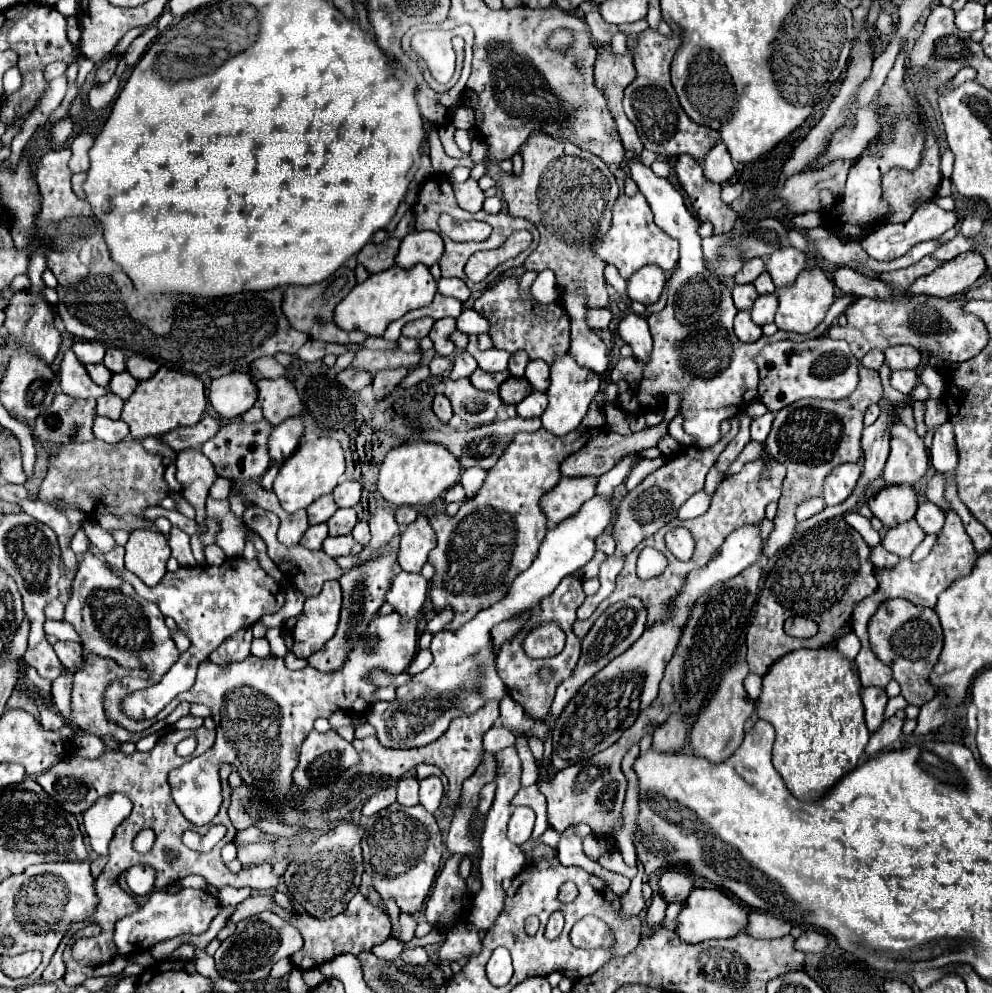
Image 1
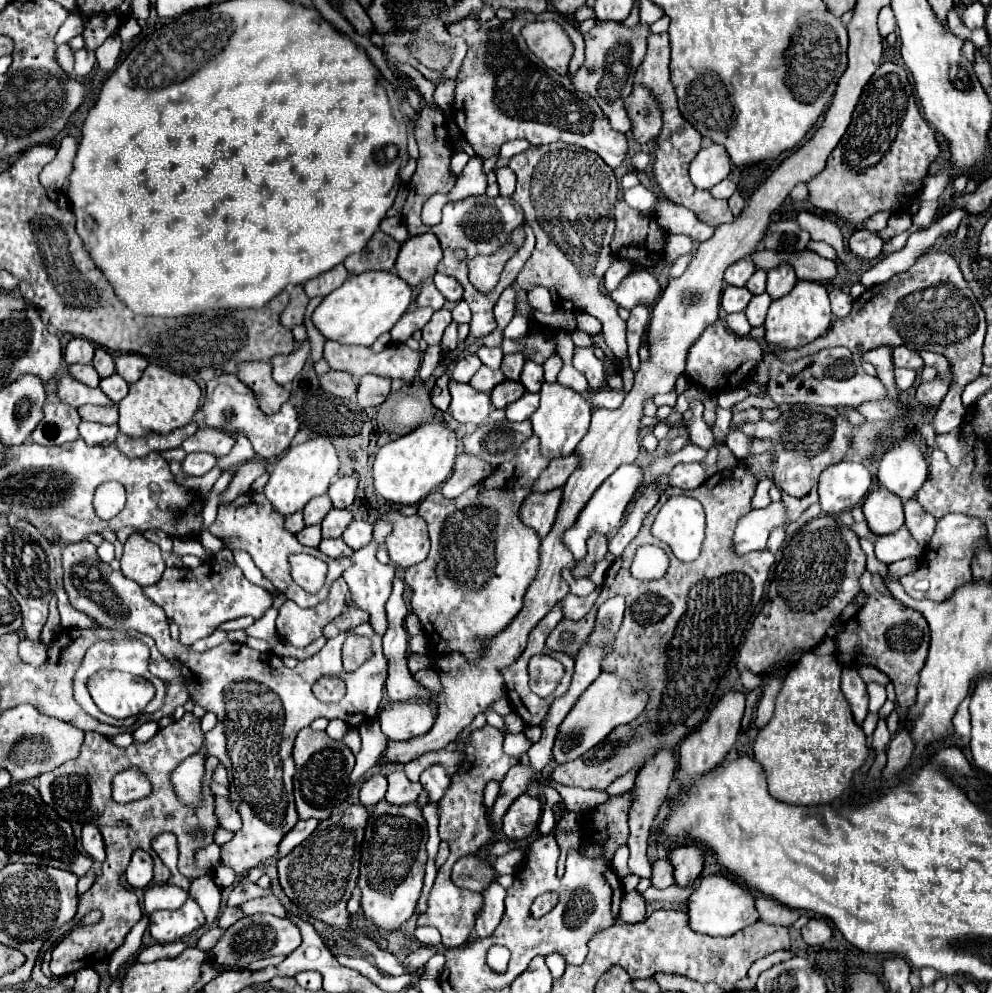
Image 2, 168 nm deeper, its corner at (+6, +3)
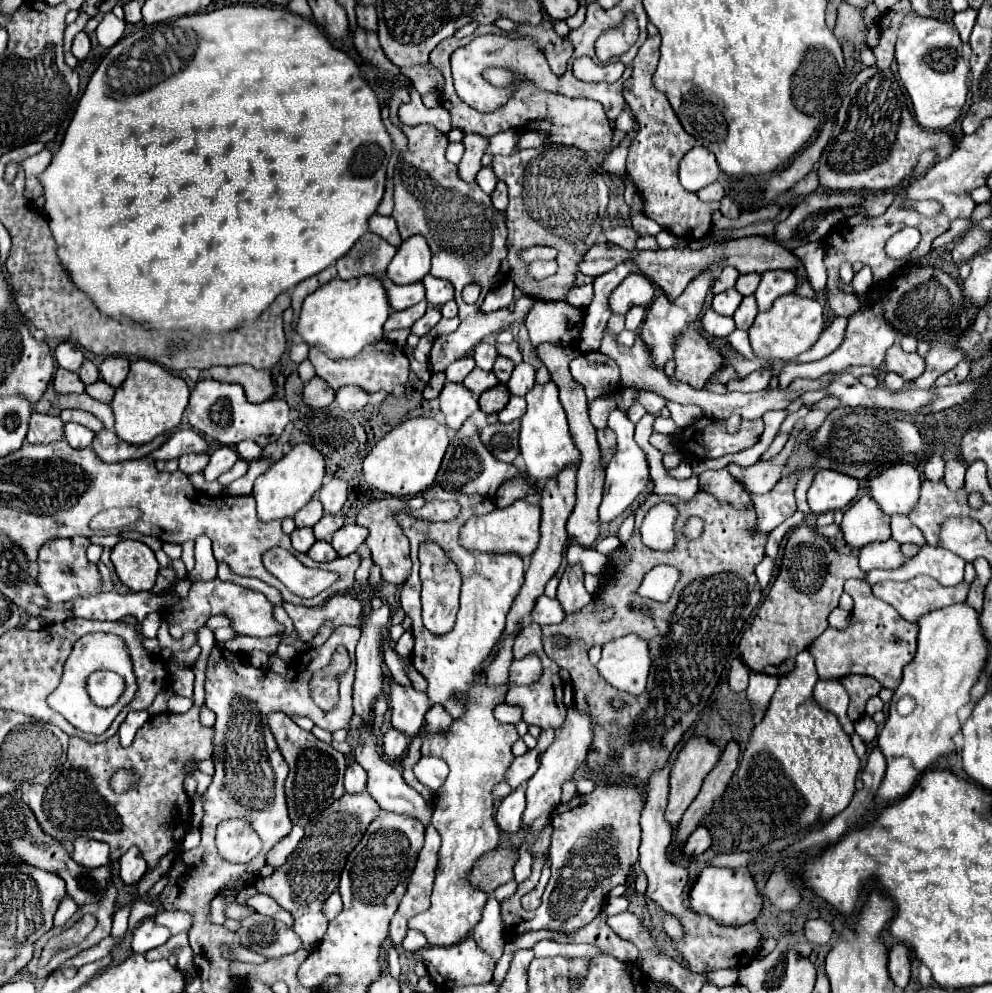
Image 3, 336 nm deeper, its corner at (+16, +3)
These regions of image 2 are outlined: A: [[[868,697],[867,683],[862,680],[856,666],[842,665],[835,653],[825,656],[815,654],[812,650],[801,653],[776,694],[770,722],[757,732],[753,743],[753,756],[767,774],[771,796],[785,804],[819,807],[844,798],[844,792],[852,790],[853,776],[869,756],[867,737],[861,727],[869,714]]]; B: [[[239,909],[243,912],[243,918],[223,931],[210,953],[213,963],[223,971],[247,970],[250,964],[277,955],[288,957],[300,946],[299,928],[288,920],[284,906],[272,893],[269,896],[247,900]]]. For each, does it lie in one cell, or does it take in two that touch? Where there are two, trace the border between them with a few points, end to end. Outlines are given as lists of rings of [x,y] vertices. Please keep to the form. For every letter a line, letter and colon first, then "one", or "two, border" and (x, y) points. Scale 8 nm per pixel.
A: two, border (843, 665), (840, 670), (841, 692), (850, 706), (853, 719), (860, 725)
B: two, border (285, 916), (269, 912), (257, 912), (243, 917)

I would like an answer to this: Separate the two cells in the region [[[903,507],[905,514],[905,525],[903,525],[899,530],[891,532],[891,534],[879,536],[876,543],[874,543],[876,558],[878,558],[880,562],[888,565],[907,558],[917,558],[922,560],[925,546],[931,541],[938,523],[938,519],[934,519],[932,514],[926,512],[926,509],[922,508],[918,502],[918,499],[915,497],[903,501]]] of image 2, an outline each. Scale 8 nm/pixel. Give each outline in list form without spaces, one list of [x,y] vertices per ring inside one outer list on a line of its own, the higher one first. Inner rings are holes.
[[[915,497],[903,501],[903,507],[907,530],[912,534],[914,541],[925,549],[934,535],[938,519],[934,519],[932,514],[926,512],[926,509],[922,508]]]
[[[905,525],[891,534],[879,536],[874,543],[876,558],[888,565],[907,558],[922,560],[924,551],[925,549],[922,549],[918,542],[914,541]]]

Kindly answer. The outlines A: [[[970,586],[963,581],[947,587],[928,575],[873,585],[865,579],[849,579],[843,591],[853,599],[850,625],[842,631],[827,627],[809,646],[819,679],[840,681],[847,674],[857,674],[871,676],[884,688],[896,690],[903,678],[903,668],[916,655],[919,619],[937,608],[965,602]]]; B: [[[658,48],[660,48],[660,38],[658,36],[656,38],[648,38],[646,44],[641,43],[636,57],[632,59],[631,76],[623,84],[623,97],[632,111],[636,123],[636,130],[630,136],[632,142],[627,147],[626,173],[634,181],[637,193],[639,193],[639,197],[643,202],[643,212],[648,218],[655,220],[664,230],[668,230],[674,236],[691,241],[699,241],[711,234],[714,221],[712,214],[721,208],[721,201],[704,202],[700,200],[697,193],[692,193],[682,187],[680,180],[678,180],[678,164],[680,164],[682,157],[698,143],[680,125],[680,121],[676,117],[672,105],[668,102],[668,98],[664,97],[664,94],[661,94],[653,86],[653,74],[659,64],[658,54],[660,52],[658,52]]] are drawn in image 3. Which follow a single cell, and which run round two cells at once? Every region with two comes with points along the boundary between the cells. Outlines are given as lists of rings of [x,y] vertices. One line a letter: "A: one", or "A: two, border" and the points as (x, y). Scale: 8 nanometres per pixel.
A: two, border (872, 585), (871, 591), (880, 600), (885, 601), (902, 617), (916, 624)
B: one

